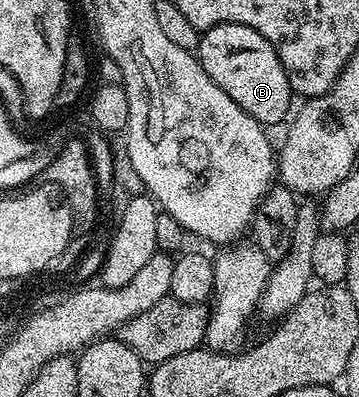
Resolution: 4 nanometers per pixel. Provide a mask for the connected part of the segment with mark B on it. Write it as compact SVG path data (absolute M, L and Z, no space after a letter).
M218 23L200 34L197 58L207 76L222 91L229 93L229 97L233 97L233 101L237 101L237 105L241 105L241 109L245 109L245 113L249 113L249 117L258 123L270 125L288 118L293 100L289 75L281 65L273 45L269 45L261 33L245 25Z

